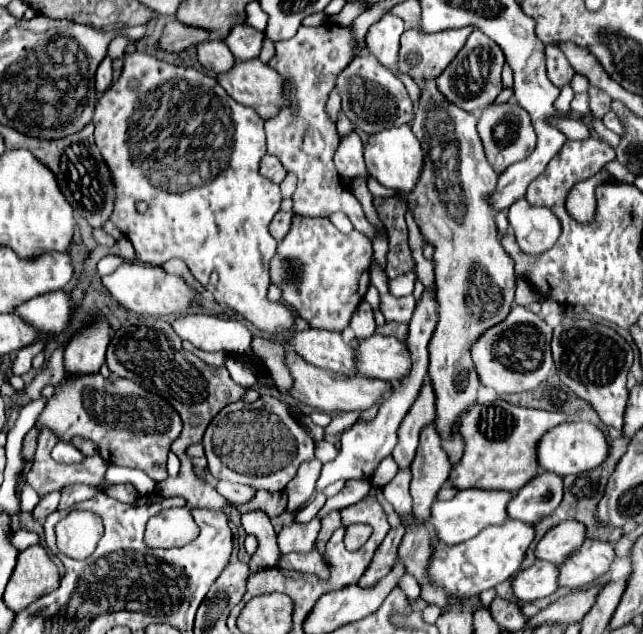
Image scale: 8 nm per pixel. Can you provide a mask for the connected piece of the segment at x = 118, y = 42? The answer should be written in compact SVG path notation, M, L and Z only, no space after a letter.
M121 35L121 37L115 37L111 43L109 43L109 57L111 59L121 59L121 53L127 49L129 45L129 37Z

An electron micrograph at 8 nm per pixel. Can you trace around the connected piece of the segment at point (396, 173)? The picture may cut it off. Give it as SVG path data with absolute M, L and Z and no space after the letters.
M409 125L383 129L381 133L375 133L369 137L369 143L365 145L365 163L367 163L369 175L373 175L381 185L401 193L409 193L421 177L423 149L417 137L411 133Z

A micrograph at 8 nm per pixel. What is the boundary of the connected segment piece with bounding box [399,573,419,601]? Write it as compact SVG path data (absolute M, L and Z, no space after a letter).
M407 573L407 577L405 579L401 579L401 583L399 583L403 589L405 589L405 595L409 597L409 599L417 599L419 597L419 585L417 585L417 581L415 581L415 577L413 575L409 575Z

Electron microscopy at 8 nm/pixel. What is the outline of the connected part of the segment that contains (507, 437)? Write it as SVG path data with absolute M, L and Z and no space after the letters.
M495 399L489 405L475 405L461 423L461 435L465 437L463 459L451 471L451 483L457 489L481 487L481 489L505 489L517 493L539 471L537 443L553 427L567 421L565 413L525 409L511 405L503 399Z

